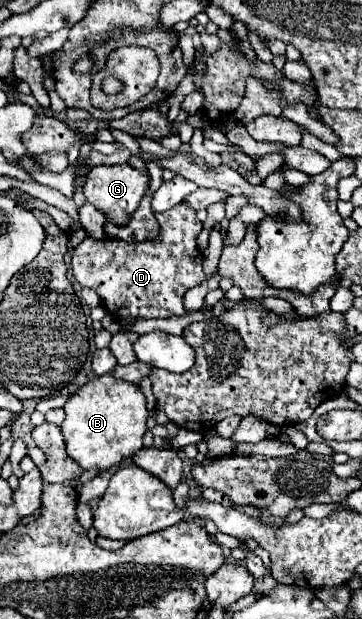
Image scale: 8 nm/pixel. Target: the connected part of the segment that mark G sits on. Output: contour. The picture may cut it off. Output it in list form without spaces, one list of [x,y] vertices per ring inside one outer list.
[[[114,164],[114,166],[96,166],[88,174],[88,182],[84,186],[86,200],[102,210],[102,214],[118,226],[124,226],[130,220],[130,214],[138,208],[144,192],[150,186],[150,174],[136,170],[130,164]]]

